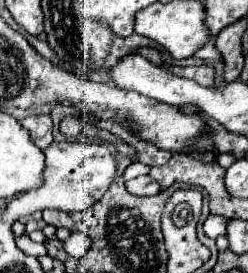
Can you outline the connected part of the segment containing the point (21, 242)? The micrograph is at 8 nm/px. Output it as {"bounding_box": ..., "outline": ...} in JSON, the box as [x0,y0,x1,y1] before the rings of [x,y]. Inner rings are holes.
{"bounding_box":[16,234,46,256],"outline":[[[26,234],[24,236],[18,236],[16,238],[16,246],[24,252],[24,254],[30,254],[30,256],[46,256],[46,246],[44,244],[38,244],[38,242],[32,242]]]}

